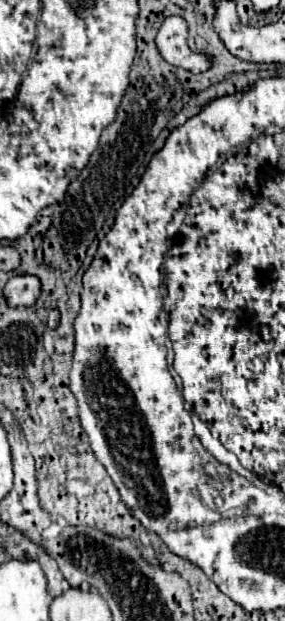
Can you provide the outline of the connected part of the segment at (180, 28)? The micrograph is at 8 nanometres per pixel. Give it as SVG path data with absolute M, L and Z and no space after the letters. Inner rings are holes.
M169 16L165 18L165 22L161 24L159 32L157 32L157 48L161 52L161 56L175 66L181 66L185 70L191 72L199 72L199 70L207 70L209 68L209 58L203 54L195 54L189 50L187 46L187 28L185 28L185 20L179 16Z

